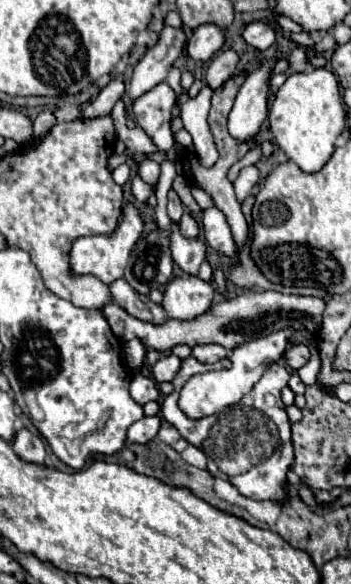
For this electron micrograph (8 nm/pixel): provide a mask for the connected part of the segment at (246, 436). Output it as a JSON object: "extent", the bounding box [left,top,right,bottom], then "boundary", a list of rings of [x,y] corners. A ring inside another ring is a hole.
{"extent":[161,357,293,501],"boundary":[[[195,357],[183,359],[181,369],[179,369],[177,377],[173,379],[173,387],[175,389],[173,389],[173,393],[169,397],[165,397],[165,401],[161,405],[161,413],[173,427],[179,429],[179,433],[183,435],[185,441],[189,441],[191,445],[203,449],[203,453],[209,457],[209,473],[213,477],[227,479],[229,483],[233,483],[239,489],[239,493],[243,493],[249,499],[283,501],[285,499],[285,475],[287,475],[289,467],[293,465],[291,423],[289,423],[287,413],[285,413],[281,395],[279,395],[279,391],[289,381],[289,373],[287,373],[285,365],[271,363],[265,369],[265,373],[259,379],[259,383],[251,389],[251,393],[247,393],[239,403],[235,403],[229,409],[225,409],[221,417],[215,415],[215,417],[191,421],[177,407],[179,391],[181,391],[181,387],[185,385],[185,381],[191,375],[203,373],[203,371],[219,371],[219,369],[227,369],[227,367],[229,367],[229,359],[221,359],[221,361],[213,363],[213,365],[199,363]],[[217,461],[225,461],[225,463],[233,461],[233,463],[237,463],[237,473],[221,471]]]}

